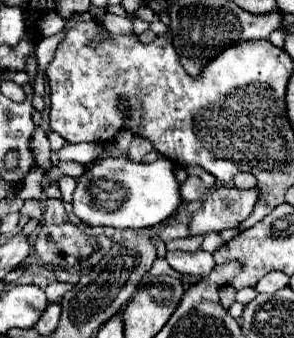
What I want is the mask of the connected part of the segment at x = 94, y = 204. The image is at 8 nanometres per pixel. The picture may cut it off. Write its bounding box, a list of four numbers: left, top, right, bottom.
[74,143,182,229]

